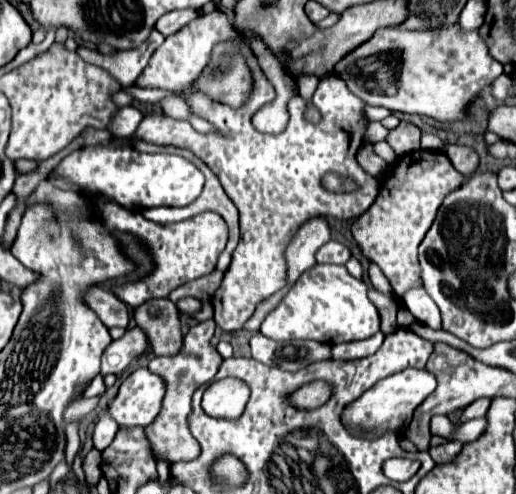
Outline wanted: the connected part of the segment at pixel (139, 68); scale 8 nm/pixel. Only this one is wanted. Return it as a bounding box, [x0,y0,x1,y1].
[77,28,165,86]

